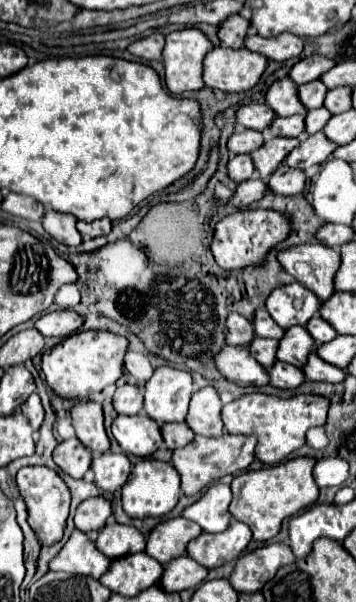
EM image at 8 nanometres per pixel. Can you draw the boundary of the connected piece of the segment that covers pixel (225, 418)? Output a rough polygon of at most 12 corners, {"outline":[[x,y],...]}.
{"outline":[[246,394],[222,408],[230,434],[254,434],[278,464],[324,426],[328,398]]}

